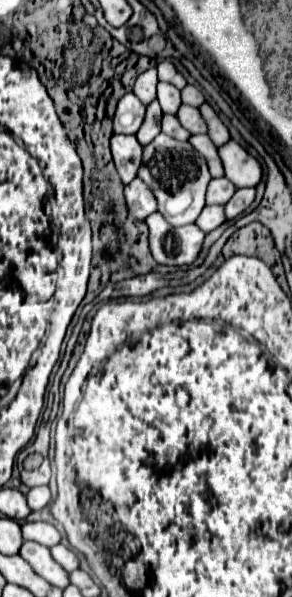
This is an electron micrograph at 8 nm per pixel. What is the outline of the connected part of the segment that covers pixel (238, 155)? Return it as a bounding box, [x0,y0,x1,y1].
[218,140,262,188]

